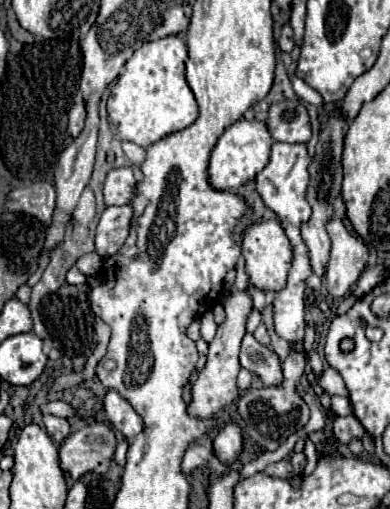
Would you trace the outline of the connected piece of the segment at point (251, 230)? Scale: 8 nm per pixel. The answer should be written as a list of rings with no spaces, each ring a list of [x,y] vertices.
[[[264,219],[248,225],[242,233],[242,255],[246,259],[246,273],[254,287],[266,291],[278,291],[286,285],[286,273],[292,263],[292,247],[276,219]]]

